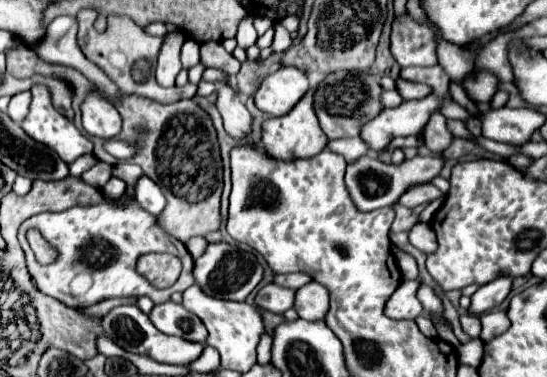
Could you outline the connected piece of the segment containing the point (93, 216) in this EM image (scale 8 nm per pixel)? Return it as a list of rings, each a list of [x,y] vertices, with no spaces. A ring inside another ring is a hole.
[[[123,194],[117,200],[104,197],[104,201],[97,205],[75,206],[65,212],[53,214],[53,218],[41,218],[41,214],[31,216],[25,220],[19,228],[19,242],[27,258],[27,270],[35,282],[35,286],[71,306],[89,306],[107,298],[137,298],[137,296],[149,296],[155,304],[167,302],[173,292],[183,292],[193,284],[193,258],[187,252],[187,248],[173,236],[165,234],[157,224],[155,216],[145,212],[135,198],[129,198]],[[119,202],[119,204],[115,204]],[[37,228],[41,236],[51,244],[51,248],[57,252],[57,260],[53,264],[37,264],[33,258],[33,252],[27,242],[27,230]],[[149,252],[169,252],[181,258],[183,272],[181,278],[175,282],[175,286],[157,290],[153,288],[143,276],[137,274],[135,264],[141,254]],[[61,294],[67,294],[75,300],[61,300]]]

